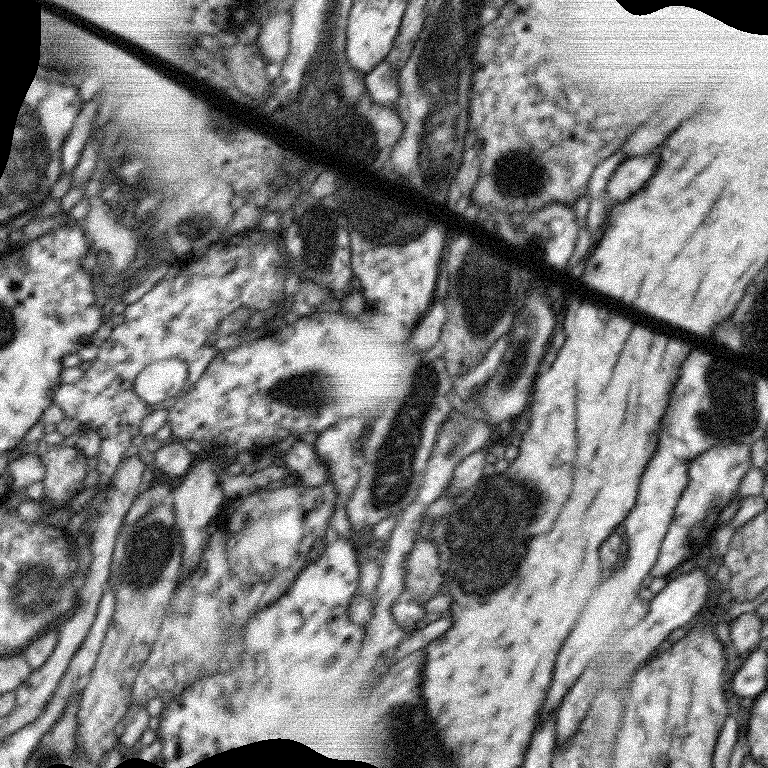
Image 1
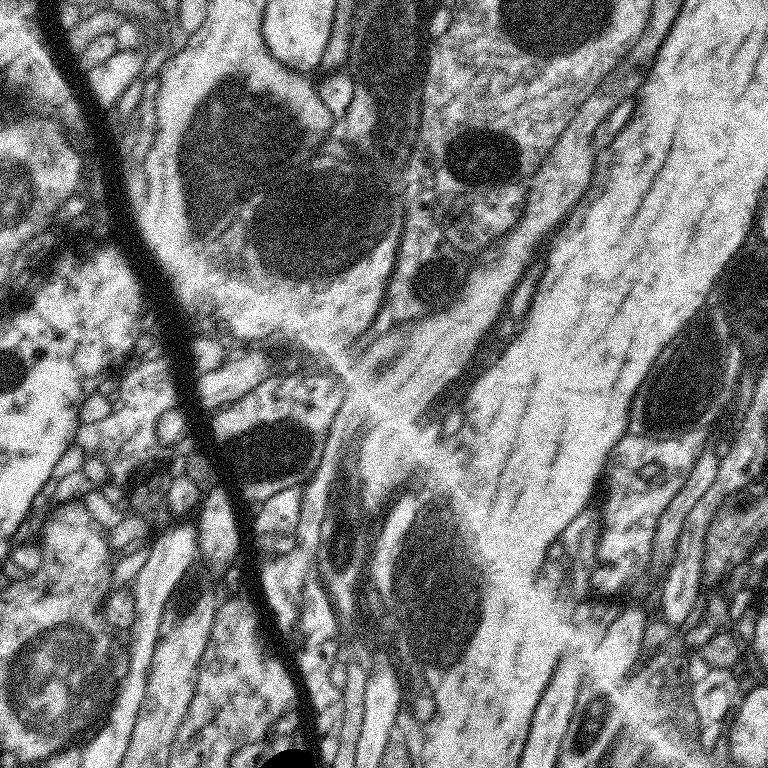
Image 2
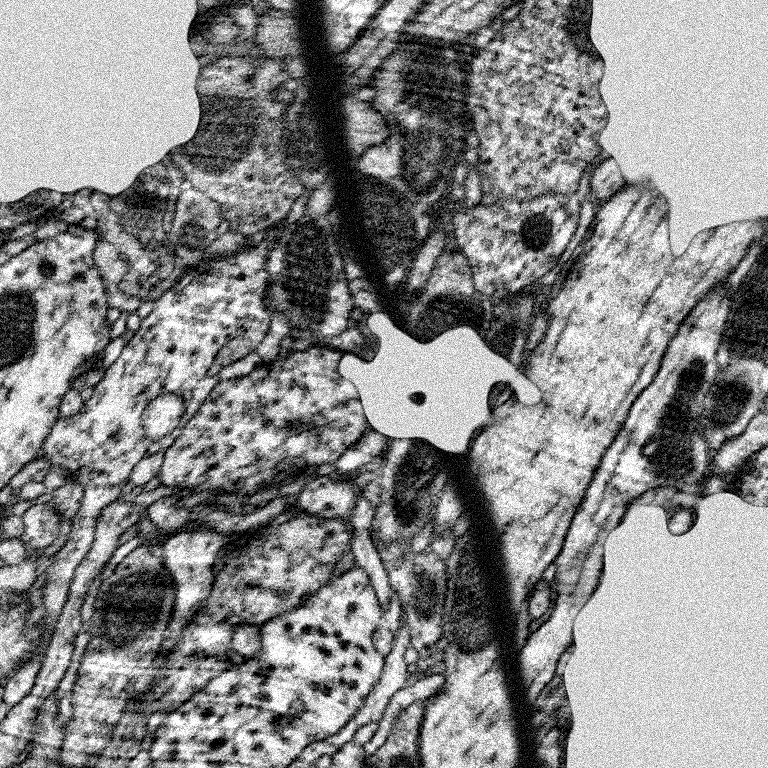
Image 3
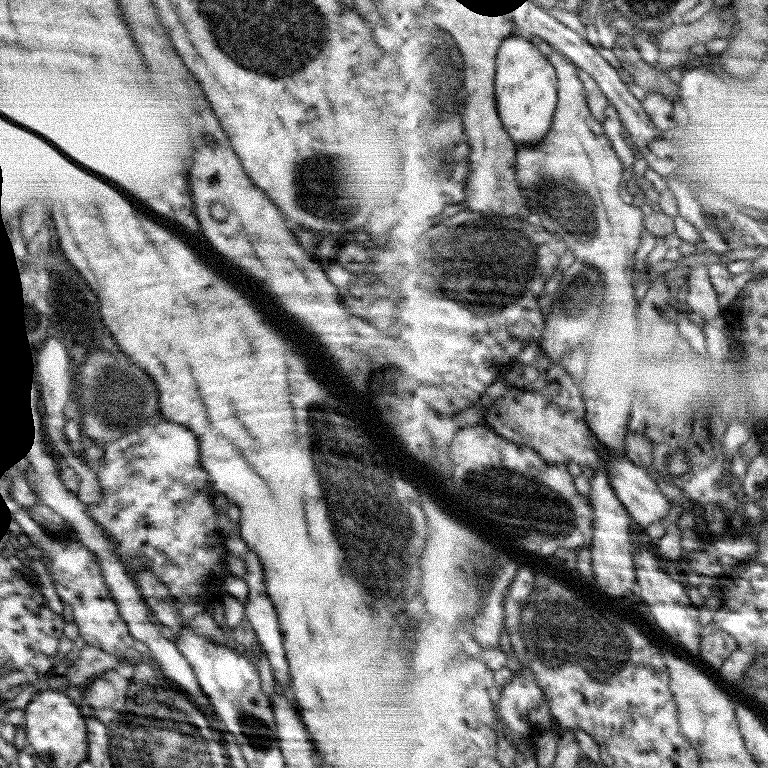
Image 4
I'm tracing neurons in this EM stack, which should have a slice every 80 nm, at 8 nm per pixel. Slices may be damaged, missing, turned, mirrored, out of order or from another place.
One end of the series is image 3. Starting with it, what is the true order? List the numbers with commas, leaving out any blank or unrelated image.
3, 1, 2, 4

